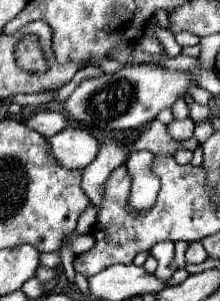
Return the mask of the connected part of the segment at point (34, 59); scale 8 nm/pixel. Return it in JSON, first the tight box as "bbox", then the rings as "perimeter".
{"bbox":[17,35,47,73],"perimeter":[[[27,35],[23,39],[23,43],[19,43],[19,57],[17,57],[17,61],[19,61],[19,67],[27,69],[27,71],[41,73],[43,69],[47,69],[45,55],[43,55],[35,35]]]}

